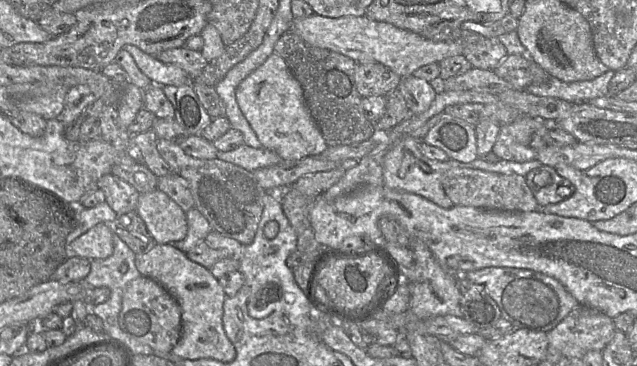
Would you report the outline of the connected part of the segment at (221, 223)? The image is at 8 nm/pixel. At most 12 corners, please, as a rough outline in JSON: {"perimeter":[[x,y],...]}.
{"perimeter":[[157,139],[212,230],[253,242],[267,193],[253,172]]}

